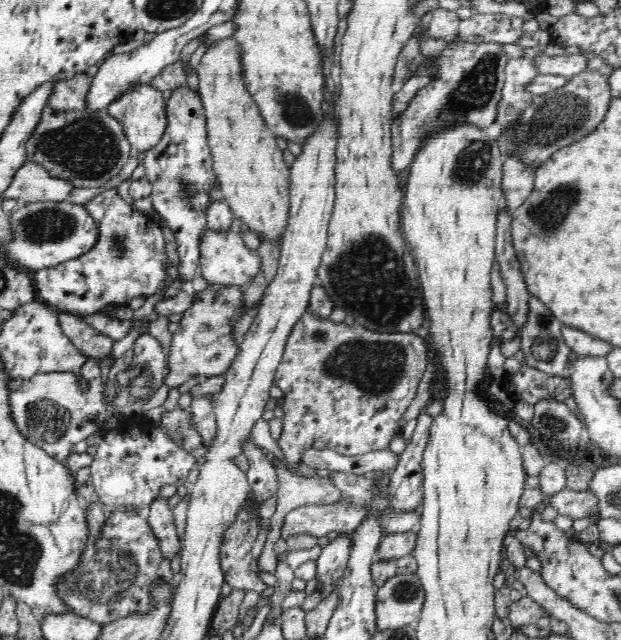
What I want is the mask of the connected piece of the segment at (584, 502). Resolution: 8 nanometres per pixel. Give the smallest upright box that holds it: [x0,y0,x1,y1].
[548,488,600,519]

